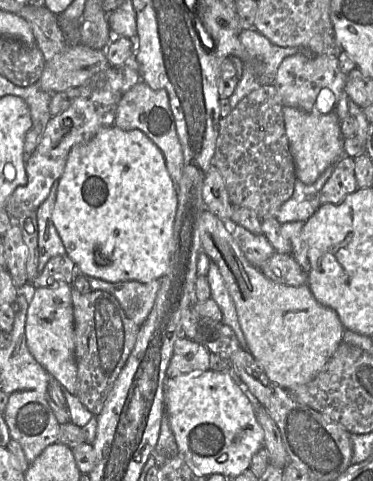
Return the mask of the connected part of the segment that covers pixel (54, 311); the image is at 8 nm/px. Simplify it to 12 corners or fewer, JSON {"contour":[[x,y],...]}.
{"contour":[[73,285],[35,289],[26,342],[71,394],[78,388]]}

